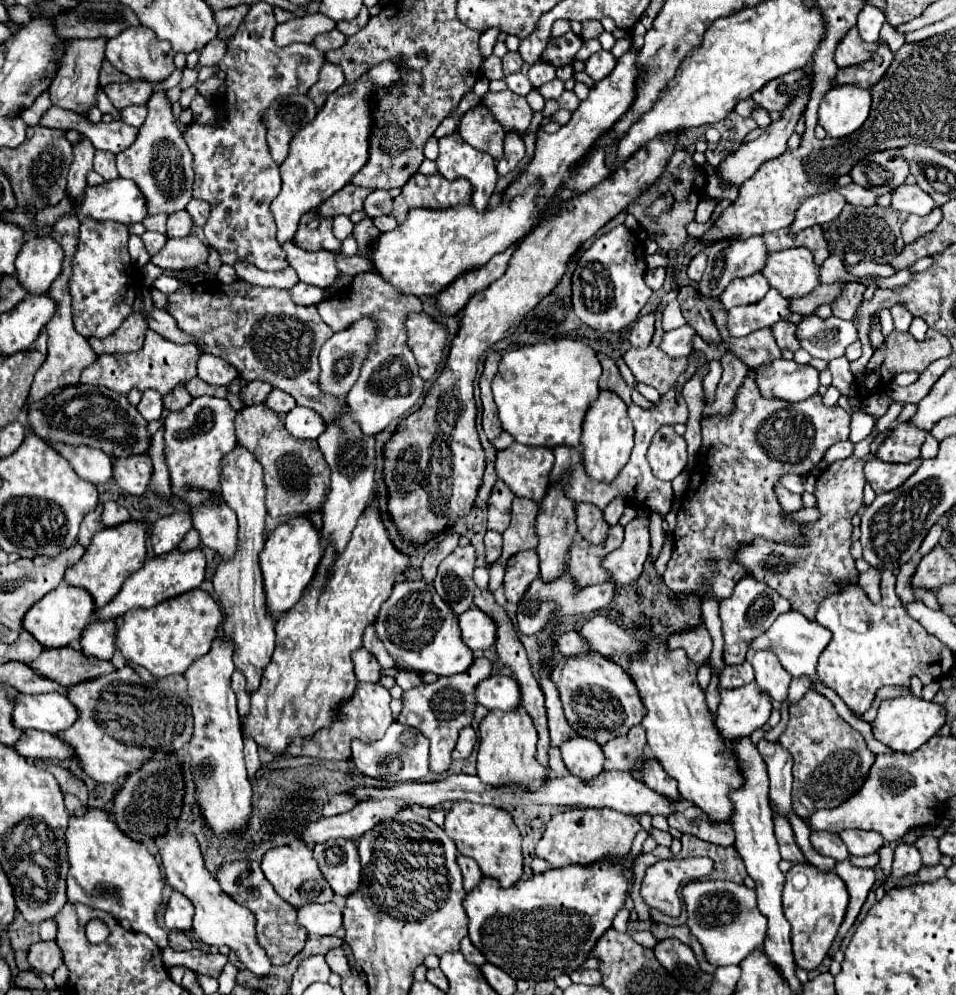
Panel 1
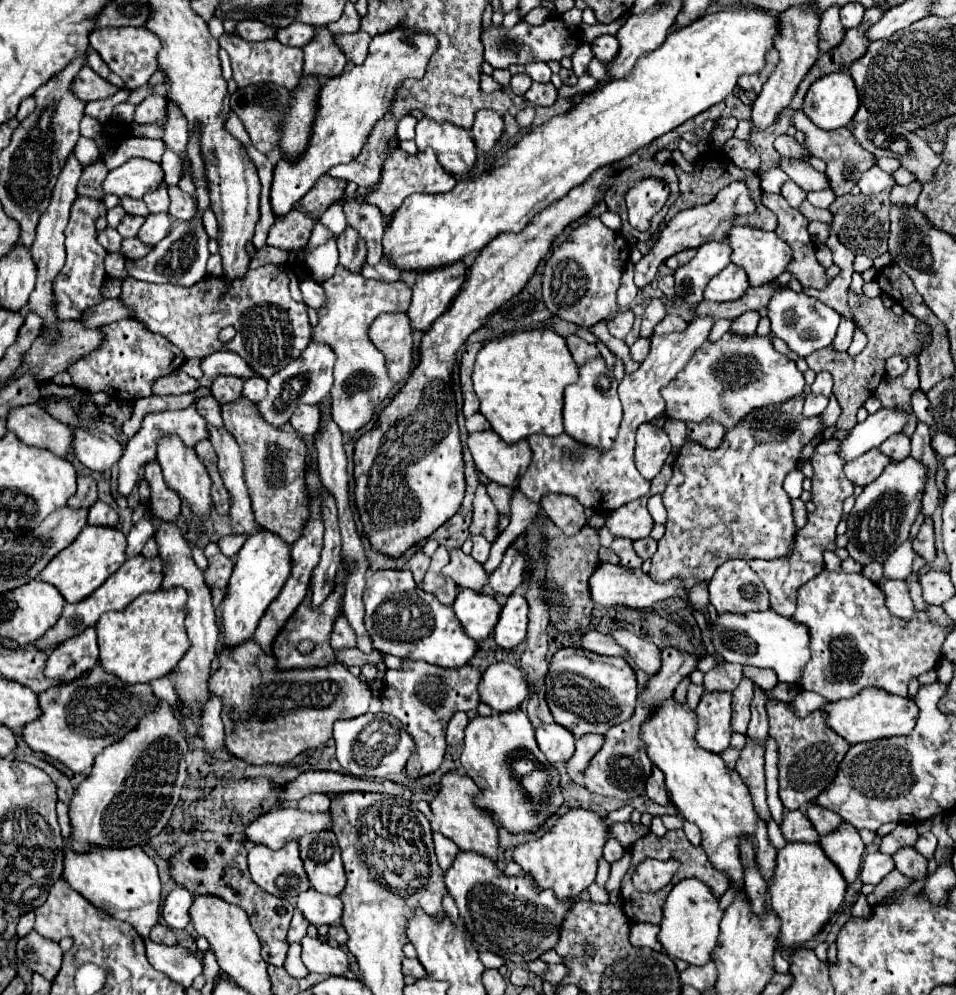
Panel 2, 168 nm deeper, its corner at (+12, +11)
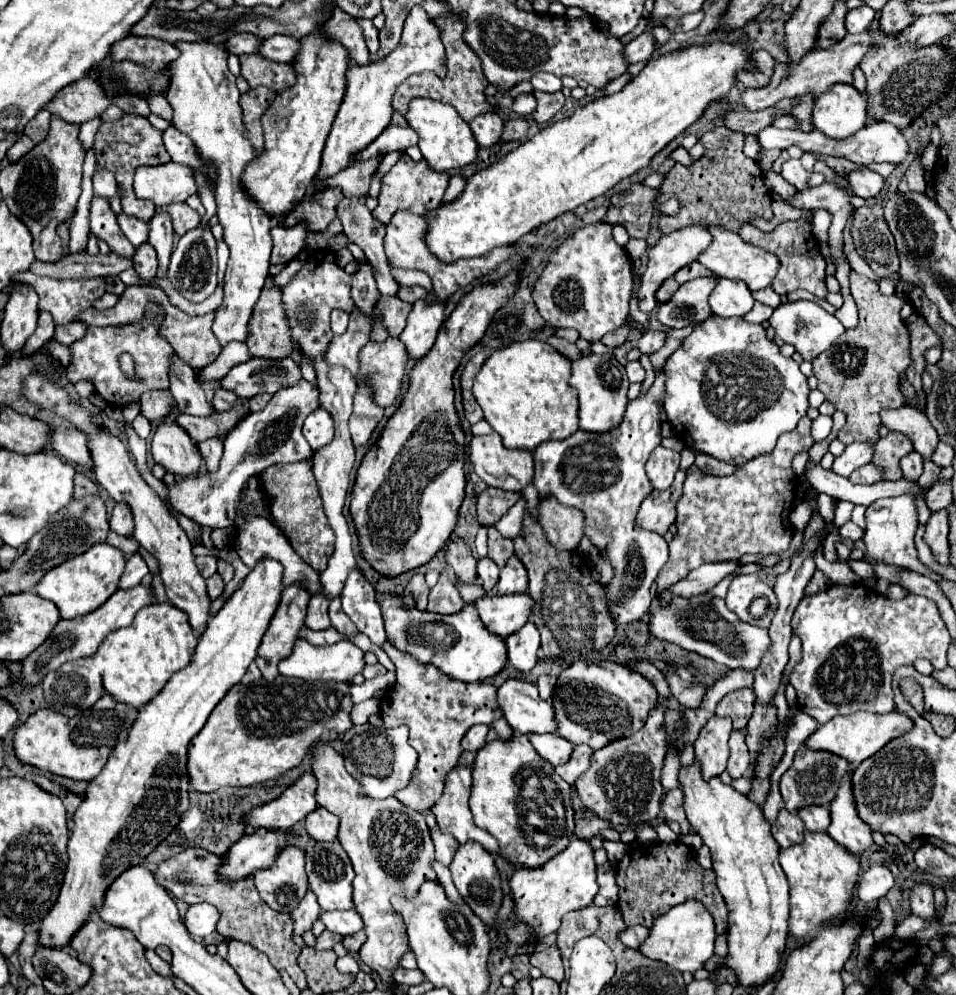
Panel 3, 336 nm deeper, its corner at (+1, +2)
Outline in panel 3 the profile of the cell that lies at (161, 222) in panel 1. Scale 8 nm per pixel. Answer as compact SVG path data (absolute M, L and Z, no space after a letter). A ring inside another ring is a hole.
M123 115L115 123L103 123L95 135L95 153L97 153L97 165L105 167L115 173L115 179L119 185L123 185L125 193L121 197L123 211L131 217L137 217L141 221L151 221L155 213L155 205L151 201L141 201L133 197L133 173L141 165L157 165L171 161L167 157L161 131L157 131L145 117L139 115Z

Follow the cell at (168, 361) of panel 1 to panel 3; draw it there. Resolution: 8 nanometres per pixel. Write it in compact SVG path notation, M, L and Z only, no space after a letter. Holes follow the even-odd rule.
M151 305L147 309L147 317L139 323L119 325L119 327L91 327L89 335L83 341L75 341L71 345L71 365L67 371L67 381L91 381L95 385L95 393L103 397L107 405L125 407L129 403L139 403L141 395L151 389L169 389L169 369L173 363L173 347L157 335L159 321L163 319L161 311ZM127 353L135 361L135 377L129 379L121 371L119 357Z

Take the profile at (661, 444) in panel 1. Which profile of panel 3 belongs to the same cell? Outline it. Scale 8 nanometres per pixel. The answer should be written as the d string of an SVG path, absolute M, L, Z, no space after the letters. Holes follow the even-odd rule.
M663 445L655 447L645 463L647 477L651 479L653 487L659 491L671 487L677 469L679 469L679 453L673 449L667 449Z

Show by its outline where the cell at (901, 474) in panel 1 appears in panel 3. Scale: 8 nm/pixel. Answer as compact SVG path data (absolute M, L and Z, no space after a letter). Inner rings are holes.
M867 463L867 465L859 467L855 473L851 473L849 481L851 483L861 483L861 485L873 485L873 483L877 483L877 481L883 479L883 473L885 471L881 467L873 465L873 463Z

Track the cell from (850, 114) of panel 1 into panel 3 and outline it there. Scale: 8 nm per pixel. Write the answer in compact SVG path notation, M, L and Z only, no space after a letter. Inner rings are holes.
M837 83L815 99L813 125L833 139L851 137L867 123L867 101L853 87Z

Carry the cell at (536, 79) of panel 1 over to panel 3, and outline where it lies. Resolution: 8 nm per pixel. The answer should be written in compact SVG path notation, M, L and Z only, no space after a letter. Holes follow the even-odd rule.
M523 93L523 95L515 97L515 101L513 101L513 111L519 113L519 115L523 115L523 117L529 115L529 113L533 113L535 107L537 107L537 101L535 101L533 93Z

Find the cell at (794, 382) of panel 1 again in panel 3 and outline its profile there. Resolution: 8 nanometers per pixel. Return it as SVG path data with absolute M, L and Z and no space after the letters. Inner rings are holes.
M709 317L667 359L663 369L667 373L665 413L673 425L675 437L681 439L685 447L713 455L715 459L727 461L735 467L743 465L751 457L769 453L779 435L793 431L809 409L807 397L811 389L799 365L781 355L779 345L765 337L765 329L761 325L751 325L743 319Z

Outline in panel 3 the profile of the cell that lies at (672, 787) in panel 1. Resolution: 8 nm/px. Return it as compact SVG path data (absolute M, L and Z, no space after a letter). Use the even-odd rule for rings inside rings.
M677 787L677 789L671 789L663 795L663 803L661 803L661 813L665 817L665 821L677 821L681 825L681 833L689 833L691 831L691 825L683 813L683 791Z

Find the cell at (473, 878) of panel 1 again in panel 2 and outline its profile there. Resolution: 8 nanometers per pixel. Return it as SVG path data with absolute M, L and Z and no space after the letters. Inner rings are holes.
M432 832L434 836L432 836L432 840L434 840L434 852L436 852L436 860L438 860L438 864L440 864L440 868L442 870L446 870L446 868L450 868L450 864L452 864L452 860L456 858L456 854L458 854L458 846L452 842L452 840L448 840L446 836L442 836L440 832Z

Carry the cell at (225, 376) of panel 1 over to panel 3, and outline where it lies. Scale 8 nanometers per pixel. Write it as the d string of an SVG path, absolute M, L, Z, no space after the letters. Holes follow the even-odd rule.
M249 359L245 363L235 365L223 379L223 389L237 393L239 397L251 399L259 393L277 393L283 385L295 385L301 381L299 363L293 359L287 361L263 361L263 359Z

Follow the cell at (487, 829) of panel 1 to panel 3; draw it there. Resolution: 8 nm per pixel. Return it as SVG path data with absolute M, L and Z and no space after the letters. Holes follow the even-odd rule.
M455 767L447 775L447 785L443 797L433 805L433 815L437 817L439 829L453 835L461 845L471 841L481 843L489 853L499 853L499 843L485 829L479 829L469 811L473 775L469 767Z

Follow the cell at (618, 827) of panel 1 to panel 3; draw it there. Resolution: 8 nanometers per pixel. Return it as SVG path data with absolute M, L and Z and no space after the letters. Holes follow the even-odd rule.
M571 837L569 845L557 853L547 865L541 867L519 867L509 885L515 899L515 913L533 929L537 939L559 929L561 919L565 913L589 907L599 891L597 885L597 863L595 863L595 849L587 839Z

